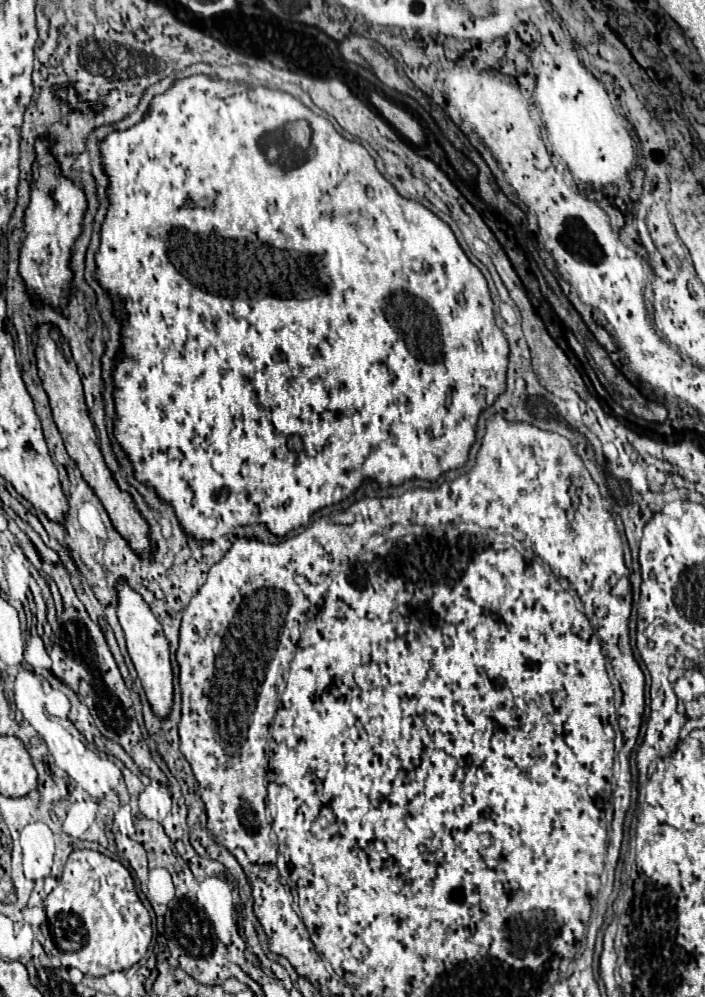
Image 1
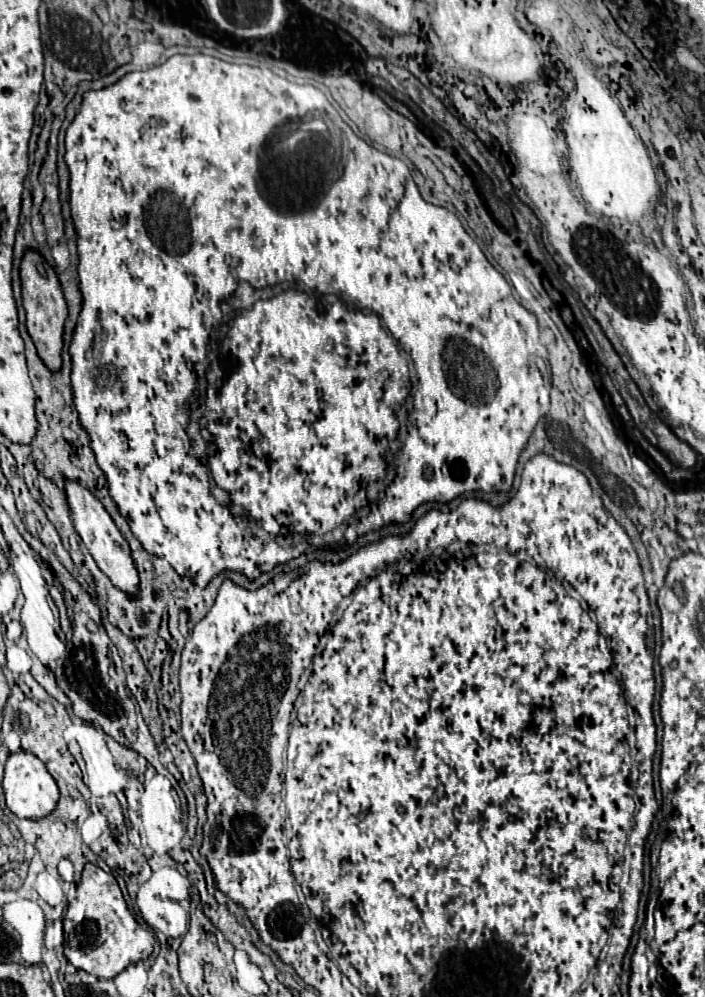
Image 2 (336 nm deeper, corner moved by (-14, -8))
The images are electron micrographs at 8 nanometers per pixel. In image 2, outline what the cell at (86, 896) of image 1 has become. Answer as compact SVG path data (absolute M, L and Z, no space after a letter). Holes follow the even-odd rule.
M88 862L82 870L78 894L66 910L64 944L64 954L72 966L96 978L114 978L130 964L148 960L154 950L154 936L134 918L116 878Z

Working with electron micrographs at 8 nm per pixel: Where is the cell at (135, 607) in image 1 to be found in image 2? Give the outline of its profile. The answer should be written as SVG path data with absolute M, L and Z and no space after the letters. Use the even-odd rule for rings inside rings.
M74 482L74 484L64 484L64 492L66 492L66 500L72 508L72 520L76 526L76 532L80 534L82 542L86 544L86 548L90 550L92 558L96 560L98 568L112 580L112 584L122 590L128 598L138 598L140 592L140 578L138 578L138 570L134 566L134 560L130 556L130 548L126 538L120 534L120 530L116 528L114 520L110 518L110 514L106 512L106 508L100 504L100 500L82 484Z

